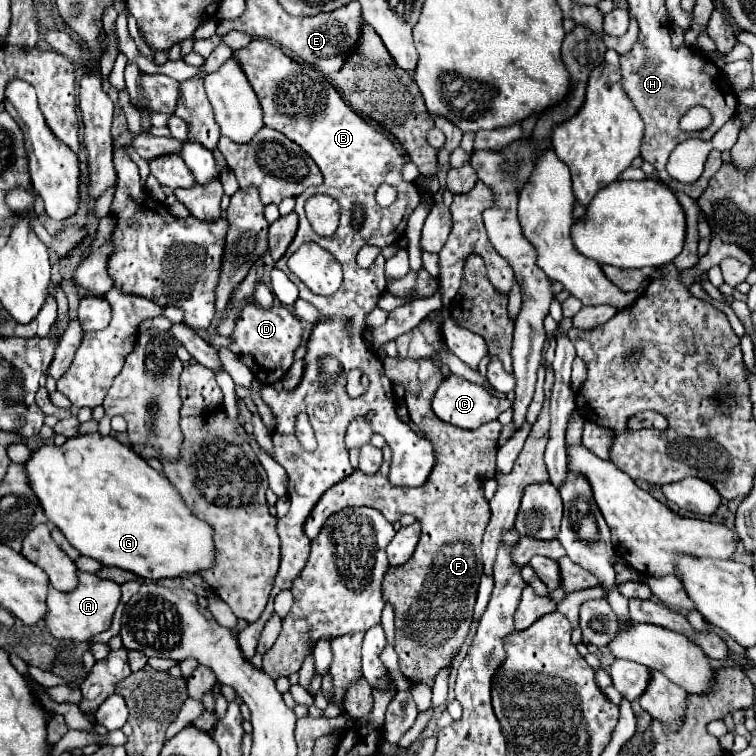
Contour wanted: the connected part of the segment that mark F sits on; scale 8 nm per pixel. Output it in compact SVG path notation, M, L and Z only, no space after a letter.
M419 405L419 415L427 415L427 439L435 451L435 467L429 473L425 485L416 488L393 487L387 481L391 449L383 447L383 465L375 475L365 475L359 469L339 481L333 489L329 489L323 499L315 505L311 517L305 521L305 535L309 539L317 537L323 523L337 511L345 507L375 507L387 519L399 519L405 513L411 513L421 523L421 537L413 557L405 565L391 567L383 579L383 595L389 605L395 607L395 651L399 655L399 665L405 677L413 681L423 681L433 685L435 675L441 667L445 667L459 651L465 635L471 627L471 615L475 605L475 595L479 589L479 579L483 573L481 563L481 537L491 517L489 501L483 495L483 481L495 475L495 453L497 453L497 437L501 431L501 423L485 423L481 429L457 429L455 425L445 425L433 417L429 405Z

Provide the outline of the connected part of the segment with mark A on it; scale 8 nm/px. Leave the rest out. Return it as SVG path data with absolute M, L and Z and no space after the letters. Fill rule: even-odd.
M79 571L77 577L79 577L79 585L69 593L57 591L49 585L45 625L55 639L89 641L93 635L105 631L111 625L113 611L121 599L121 589L117 583L101 579L101 577L97 577L93 573L85 573L85 571Z

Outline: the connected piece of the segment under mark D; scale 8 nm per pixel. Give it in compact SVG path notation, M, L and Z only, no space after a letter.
M253 303L243 307L243 315L239 317L235 331L233 331L233 347L231 351L237 357L245 357L249 359L249 367L259 373L261 381L265 381L265 385L271 385L275 381L279 381L289 367L293 365L293 353L301 343L301 323L299 319L289 311L289 309L259 309Z

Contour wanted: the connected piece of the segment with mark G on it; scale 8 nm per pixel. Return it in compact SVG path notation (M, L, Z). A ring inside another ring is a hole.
M89 433L71 437L61 447L41 445L31 451L23 469L49 523L55 525L81 555L93 557L103 565L131 571L143 579L177 577L213 565L213 529L185 507L167 477L159 475L131 447L119 443L117 437Z

